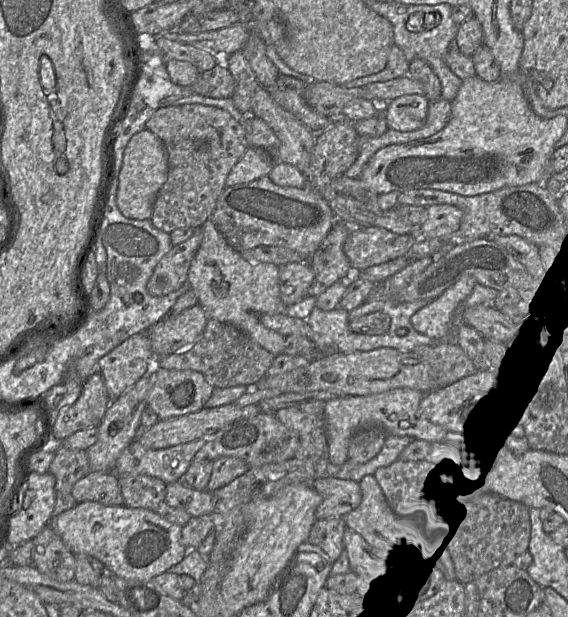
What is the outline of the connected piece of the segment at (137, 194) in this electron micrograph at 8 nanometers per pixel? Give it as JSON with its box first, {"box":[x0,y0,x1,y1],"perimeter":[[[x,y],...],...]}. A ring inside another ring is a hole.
{"box":[116,129,168,220],"perimeter":[[[147,129],[133,135],[125,147],[117,177],[116,202],[122,215],[134,220],[150,219],[157,194],[166,182],[168,172],[168,154],[163,142]]]}

